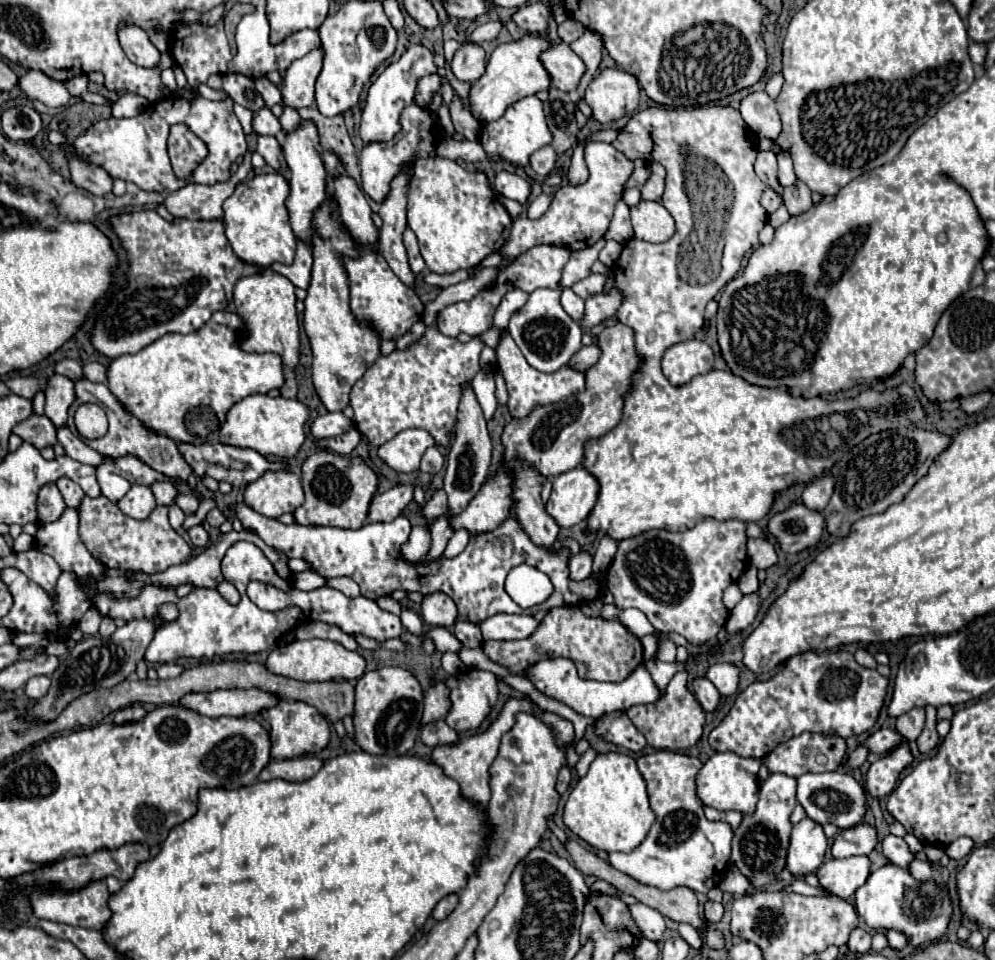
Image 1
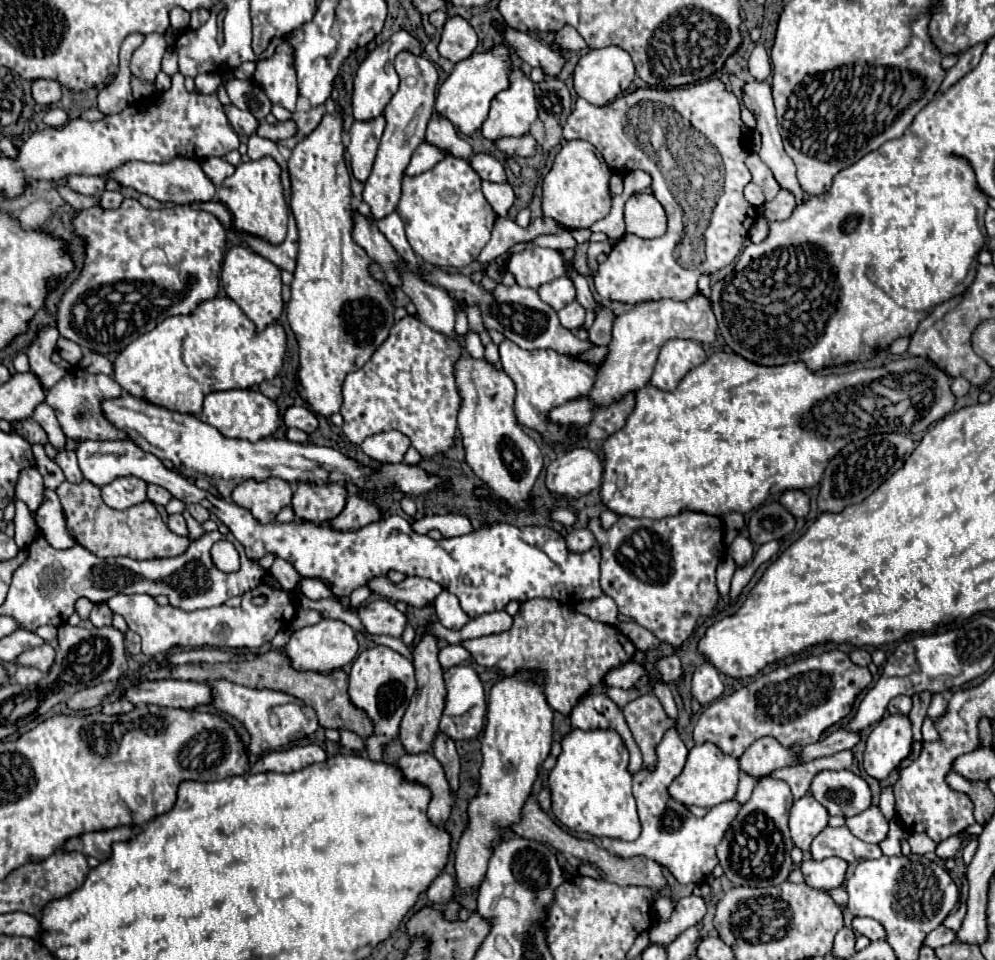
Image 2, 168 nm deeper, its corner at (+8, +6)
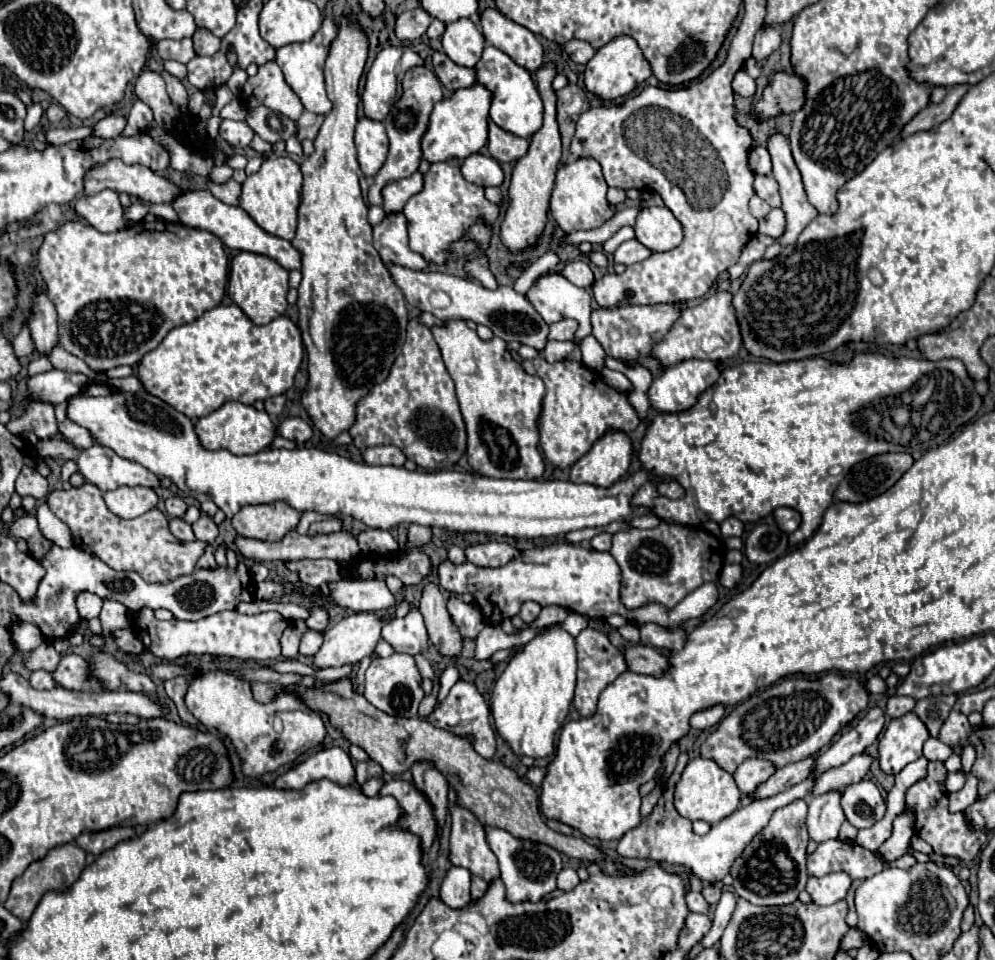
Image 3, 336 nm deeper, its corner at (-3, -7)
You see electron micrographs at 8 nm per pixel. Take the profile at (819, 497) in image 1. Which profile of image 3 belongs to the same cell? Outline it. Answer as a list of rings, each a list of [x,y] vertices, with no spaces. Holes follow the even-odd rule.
[[[776,508],[776,510],[774,510],[774,516],[776,516],[778,526],[780,526],[784,532],[788,532],[788,534],[800,528],[802,518],[800,518],[800,512],[796,512],[794,508]]]

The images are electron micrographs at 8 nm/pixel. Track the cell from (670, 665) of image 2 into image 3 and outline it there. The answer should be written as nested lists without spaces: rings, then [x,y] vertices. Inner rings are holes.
[[[630,646],[624,650],[628,668],[636,674],[646,674],[646,676],[654,676],[654,678],[662,678],[668,670],[670,670],[670,662],[668,656],[652,646]]]

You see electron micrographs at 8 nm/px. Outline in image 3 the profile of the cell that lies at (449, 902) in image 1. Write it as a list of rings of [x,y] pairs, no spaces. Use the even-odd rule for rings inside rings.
[[[452,866],[440,886],[440,900],[454,908],[462,910],[470,904],[470,872],[460,866]]]

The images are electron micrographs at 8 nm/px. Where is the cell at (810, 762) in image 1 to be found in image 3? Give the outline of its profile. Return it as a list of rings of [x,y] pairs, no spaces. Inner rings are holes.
[[[750,758],[738,766],[738,770],[732,774],[736,778],[736,784],[742,794],[752,794],[760,784],[764,784],[778,768],[770,760],[762,758]]]

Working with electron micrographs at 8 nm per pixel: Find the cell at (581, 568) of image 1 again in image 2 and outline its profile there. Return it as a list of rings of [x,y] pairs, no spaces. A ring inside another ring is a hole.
[[[573,529],[567,535],[567,547],[569,551],[581,553],[581,551],[589,551],[595,545],[595,537],[589,529]]]

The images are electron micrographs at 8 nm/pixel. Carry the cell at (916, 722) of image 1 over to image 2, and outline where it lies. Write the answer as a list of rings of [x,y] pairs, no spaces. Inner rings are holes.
[[[897,695],[897,697],[893,697],[893,701],[889,701],[889,705],[887,705],[887,711],[889,713],[901,713],[901,715],[907,715],[909,711],[911,711],[911,697],[907,697],[907,695]]]

